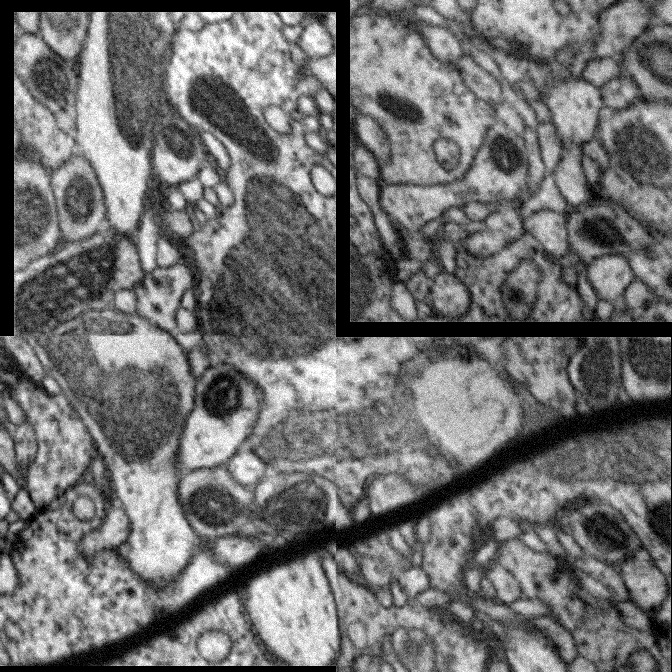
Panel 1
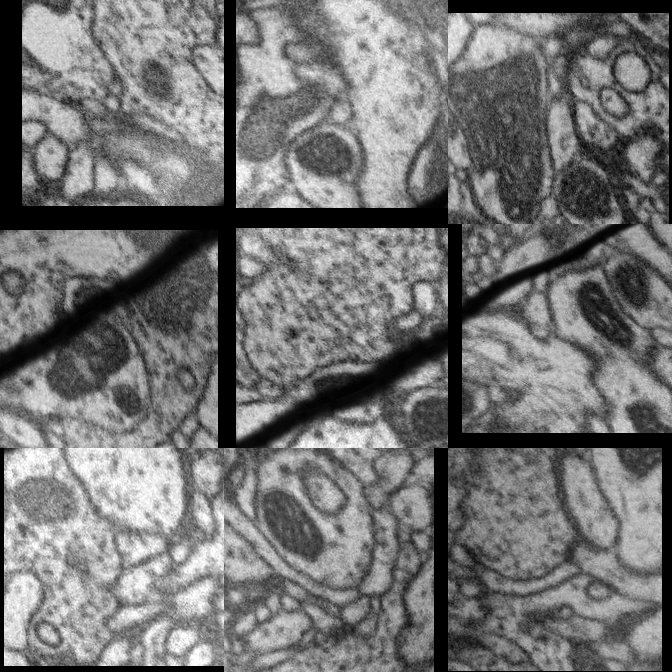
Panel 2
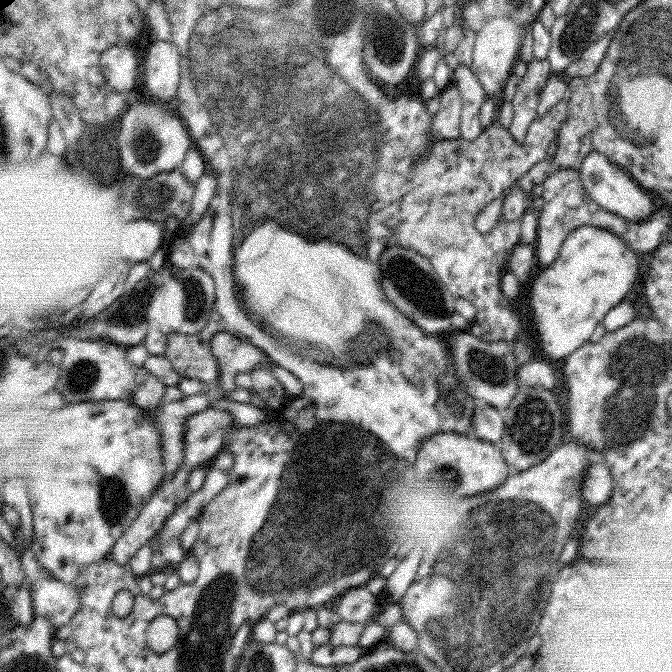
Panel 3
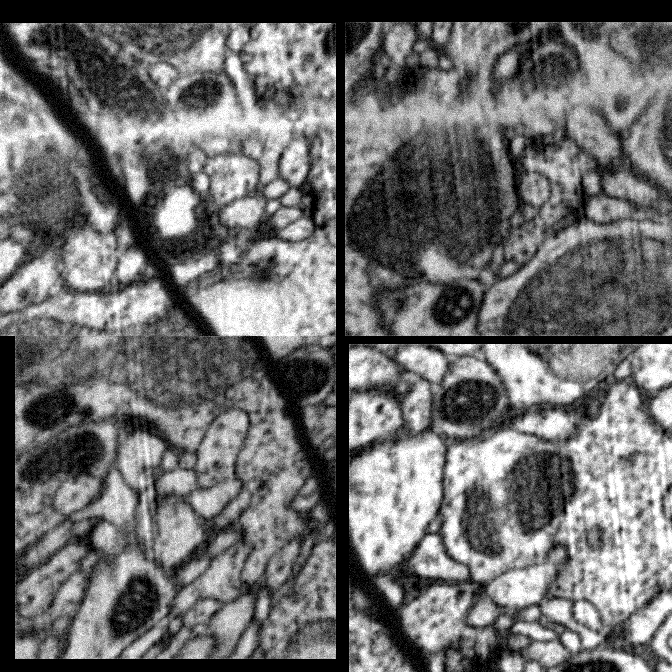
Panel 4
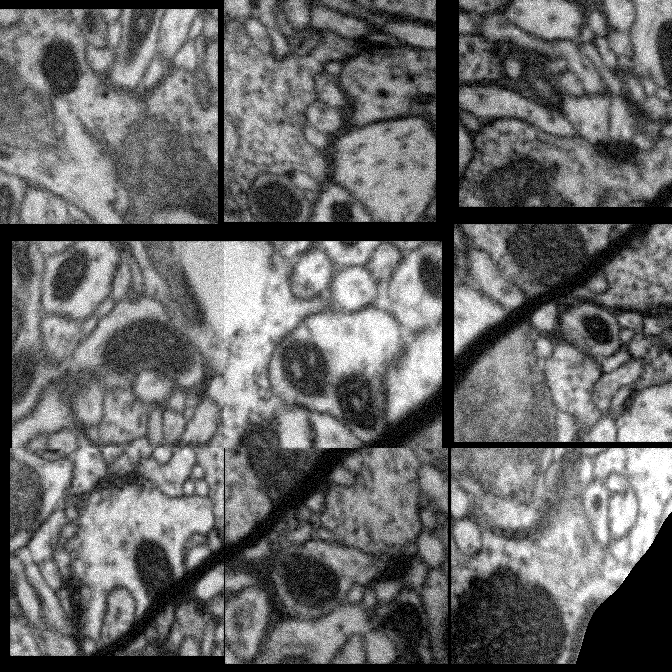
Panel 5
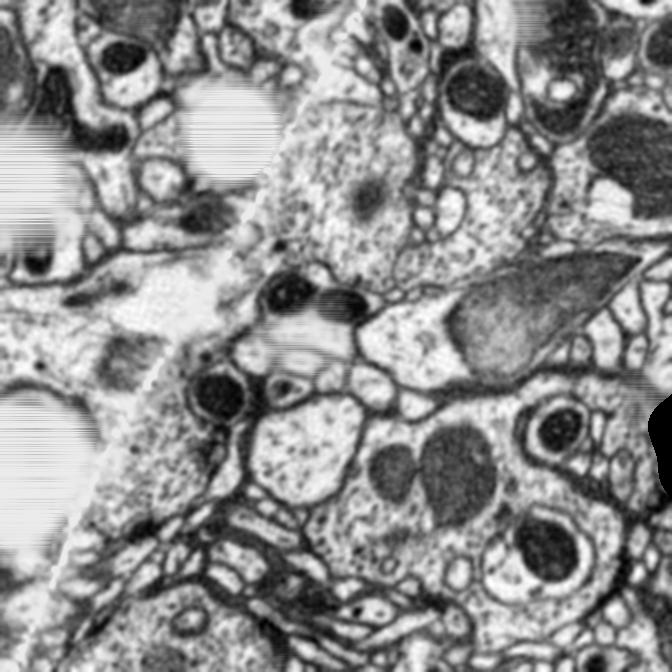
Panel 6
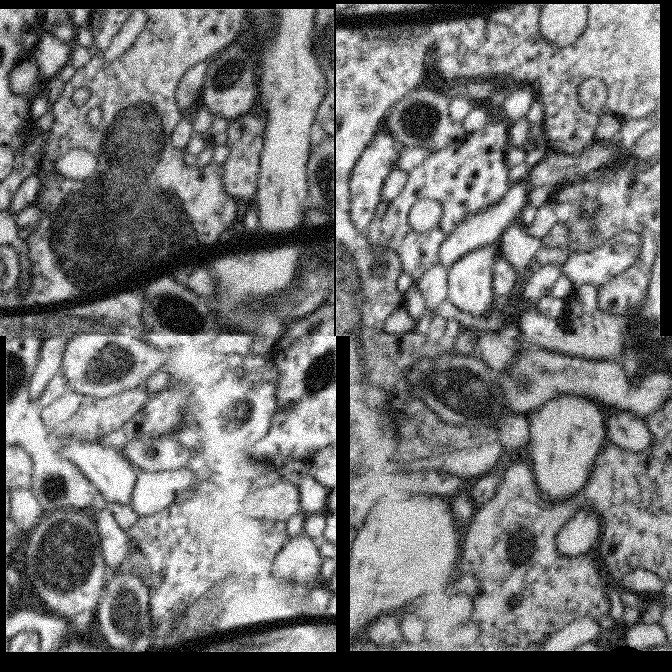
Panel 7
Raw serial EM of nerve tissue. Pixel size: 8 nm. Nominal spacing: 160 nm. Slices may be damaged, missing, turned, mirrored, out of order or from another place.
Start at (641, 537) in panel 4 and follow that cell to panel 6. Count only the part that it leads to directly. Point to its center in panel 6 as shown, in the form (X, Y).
(455, 478)

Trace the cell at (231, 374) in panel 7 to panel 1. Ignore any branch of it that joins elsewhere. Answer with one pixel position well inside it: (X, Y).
(499, 172)

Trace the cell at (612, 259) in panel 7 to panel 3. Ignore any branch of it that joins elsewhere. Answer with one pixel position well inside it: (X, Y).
(609, 187)

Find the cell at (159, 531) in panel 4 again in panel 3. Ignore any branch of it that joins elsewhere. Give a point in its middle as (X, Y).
(494, 51)

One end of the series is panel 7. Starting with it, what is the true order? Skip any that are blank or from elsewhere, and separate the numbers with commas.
7, 1, 3, 4, 5, 6, 2

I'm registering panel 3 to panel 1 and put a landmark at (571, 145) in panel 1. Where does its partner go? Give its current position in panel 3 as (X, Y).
(54, 333)

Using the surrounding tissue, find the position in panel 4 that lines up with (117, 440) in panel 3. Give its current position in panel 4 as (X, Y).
(289, 82)

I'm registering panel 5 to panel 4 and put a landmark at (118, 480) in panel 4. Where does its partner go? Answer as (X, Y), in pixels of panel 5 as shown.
(141, 21)

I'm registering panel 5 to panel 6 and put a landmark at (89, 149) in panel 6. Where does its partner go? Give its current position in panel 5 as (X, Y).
(66, 361)

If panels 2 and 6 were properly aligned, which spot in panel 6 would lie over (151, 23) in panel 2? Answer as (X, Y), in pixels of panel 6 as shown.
(501, 175)

